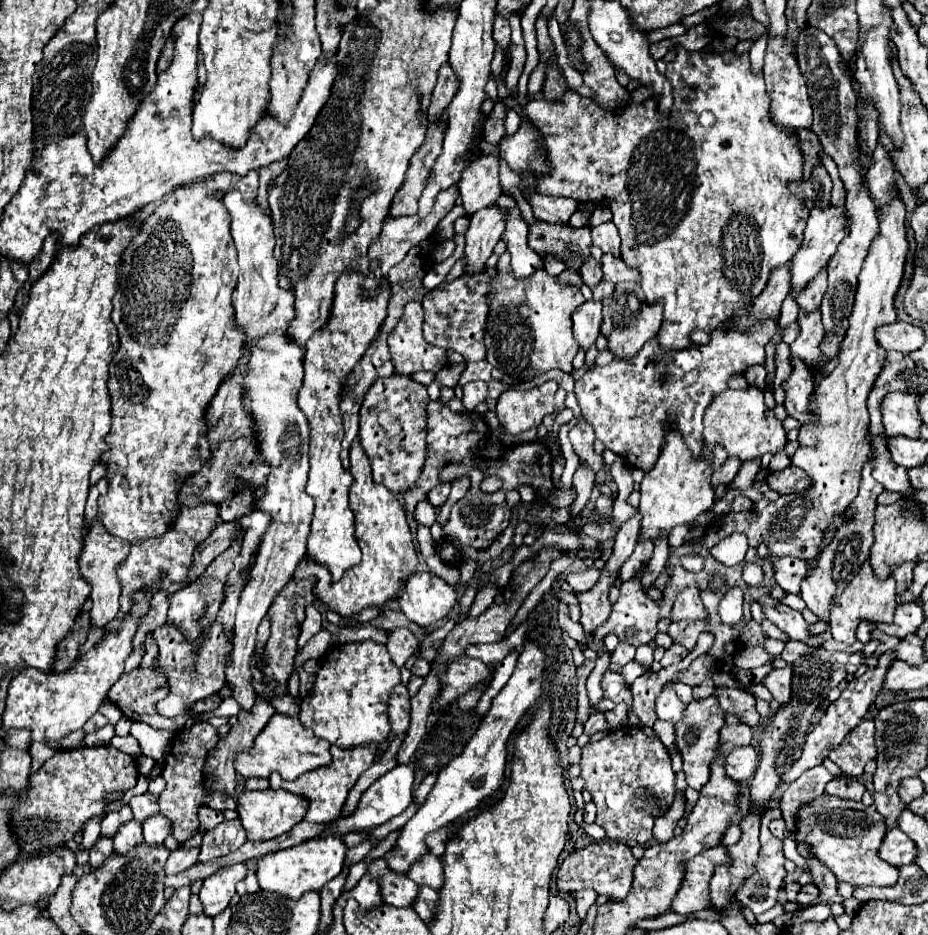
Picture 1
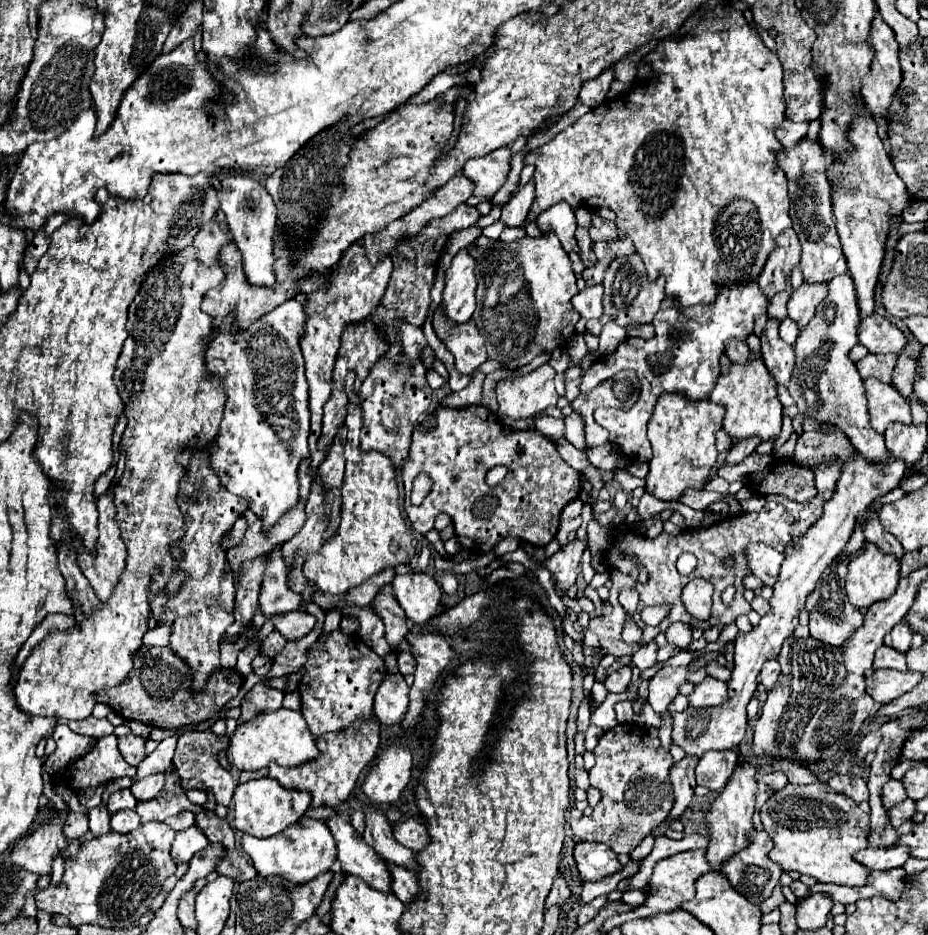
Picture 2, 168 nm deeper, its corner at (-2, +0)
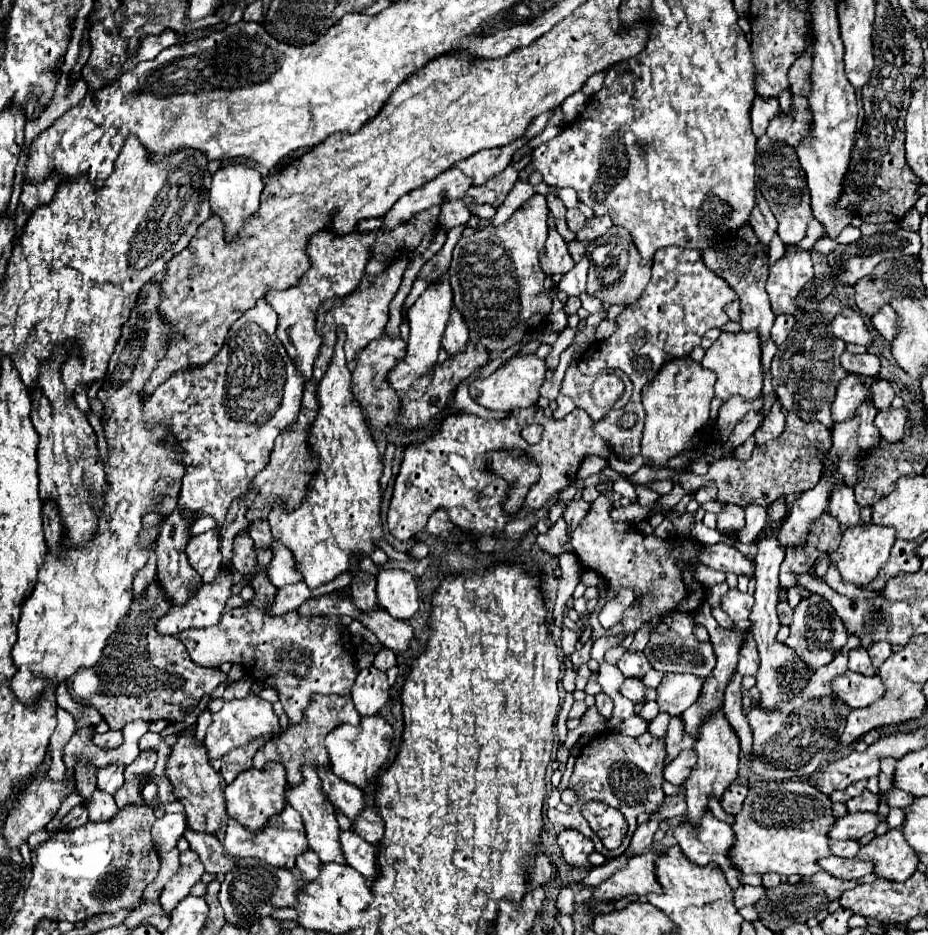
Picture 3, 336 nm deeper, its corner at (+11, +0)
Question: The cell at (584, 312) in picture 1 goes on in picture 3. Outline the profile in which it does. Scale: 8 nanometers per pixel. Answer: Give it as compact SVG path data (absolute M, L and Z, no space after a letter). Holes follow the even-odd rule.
M583 256L571 272L563 274L563 278L559 280L557 288L565 294L565 296L579 296L581 292L585 292L585 282L587 282L587 270L589 270L589 258Z

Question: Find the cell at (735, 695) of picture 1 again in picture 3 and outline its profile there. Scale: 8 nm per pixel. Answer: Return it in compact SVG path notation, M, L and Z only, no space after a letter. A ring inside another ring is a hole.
M667 674L657 686L659 712L679 716L693 704L701 692L703 680L693 674Z

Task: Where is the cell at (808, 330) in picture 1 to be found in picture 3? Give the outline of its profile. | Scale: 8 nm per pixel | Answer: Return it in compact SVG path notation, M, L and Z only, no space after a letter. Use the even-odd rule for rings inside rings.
M785 252L769 268L767 294L775 314L795 314L795 296L813 278L813 260L809 252Z

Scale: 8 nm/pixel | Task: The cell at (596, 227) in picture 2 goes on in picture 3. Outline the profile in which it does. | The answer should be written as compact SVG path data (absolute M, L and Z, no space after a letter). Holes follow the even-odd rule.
M569 208L569 210L567 210L567 226L569 226L569 230L571 230L573 234L577 234L577 232L583 228L585 220L587 220L587 218L581 214L579 208Z

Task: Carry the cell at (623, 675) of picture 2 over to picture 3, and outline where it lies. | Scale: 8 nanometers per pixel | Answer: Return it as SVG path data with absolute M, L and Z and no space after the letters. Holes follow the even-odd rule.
M599 694L599 696L595 698L595 706L597 706L601 718L609 718L611 712L613 712L613 700L611 700L607 694Z

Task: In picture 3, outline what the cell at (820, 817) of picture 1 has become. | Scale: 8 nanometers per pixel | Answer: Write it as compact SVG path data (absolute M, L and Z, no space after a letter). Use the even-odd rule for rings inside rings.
M749 782L749 792L745 796L745 804L741 812L735 816L735 822L731 824L735 832L733 848L729 850L729 860L739 872L743 874L765 874L765 872L777 872L781 876L799 874L803 878L809 878L821 868L817 866L819 858L829 856L829 838L827 830L833 826L835 818L831 814L831 800L821 794L815 786L805 782Z

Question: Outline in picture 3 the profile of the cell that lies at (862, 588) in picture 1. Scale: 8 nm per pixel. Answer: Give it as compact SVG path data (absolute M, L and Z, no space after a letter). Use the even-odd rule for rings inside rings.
M865 524L861 528L849 528L843 532L841 546L835 556L835 564L845 582L867 584L871 582L895 542L893 528L881 528L877 524Z

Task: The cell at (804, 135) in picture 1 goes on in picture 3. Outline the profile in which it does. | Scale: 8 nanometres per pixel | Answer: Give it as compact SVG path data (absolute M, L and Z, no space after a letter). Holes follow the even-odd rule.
M757 94L757 100L753 100L753 108L751 108L751 124L753 124L753 134L761 136L767 130L769 120L781 112L779 102L775 98L761 98Z

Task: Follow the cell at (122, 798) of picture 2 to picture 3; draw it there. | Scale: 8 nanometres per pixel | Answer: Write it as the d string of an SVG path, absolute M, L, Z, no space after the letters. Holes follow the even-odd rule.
M109 764L105 768L97 770L97 788L107 792L107 794L115 794L115 790L123 784L123 764Z

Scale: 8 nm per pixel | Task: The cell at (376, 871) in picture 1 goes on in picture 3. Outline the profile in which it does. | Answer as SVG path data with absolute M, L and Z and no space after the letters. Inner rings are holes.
M309 766L305 770L301 768L301 772L303 772L303 782L297 786L289 786L285 792L285 798L303 818L309 848L321 858L321 862L339 862L341 864L341 862L345 862L345 858L343 858L343 852L339 846L339 826L335 820L335 808L321 788L321 780L317 776L317 770L313 770L313 766Z

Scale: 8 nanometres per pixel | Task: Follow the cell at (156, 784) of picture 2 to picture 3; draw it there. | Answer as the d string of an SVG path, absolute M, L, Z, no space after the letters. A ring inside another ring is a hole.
M143 750L139 752L139 756L125 766L125 780L135 780L139 772L153 772L157 762L157 752L155 750Z

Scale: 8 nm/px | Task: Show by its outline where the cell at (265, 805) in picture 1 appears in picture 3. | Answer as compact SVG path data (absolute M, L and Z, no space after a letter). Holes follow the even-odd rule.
M269 764L269 768L257 770L249 768L241 772L227 788L225 788L225 802L227 802L227 814L241 822L249 830L259 830L267 824L267 820L273 814L279 814L285 806L285 788L287 788L287 778L285 778L285 768L281 764Z

